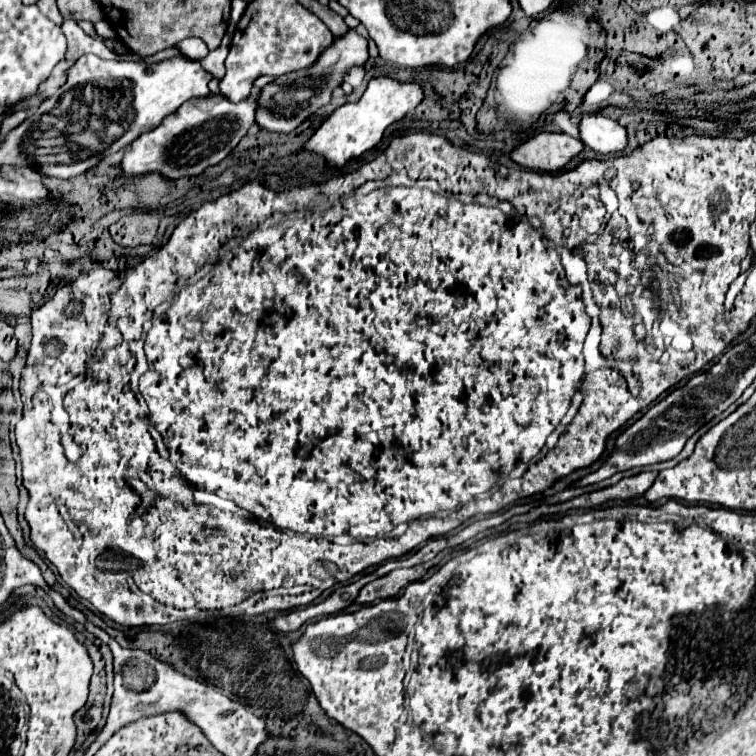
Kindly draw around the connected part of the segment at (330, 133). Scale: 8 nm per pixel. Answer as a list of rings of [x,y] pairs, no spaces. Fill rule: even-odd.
[[[384,75],[374,77],[374,79],[370,79],[360,101],[346,103],[346,105],[338,107],[320,125],[320,129],[312,135],[312,139],[304,145],[304,149],[318,153],[320,157],[324,157],[326,163],[340,167],[346,161],[372,149],[382,139],[386,127],[392,125],[394,121],[404,119],[404,115],[410,109],[414,109],[422,99],[424,99],[424,91],[418,83],[402,83],[392,77],[384,77]]]

